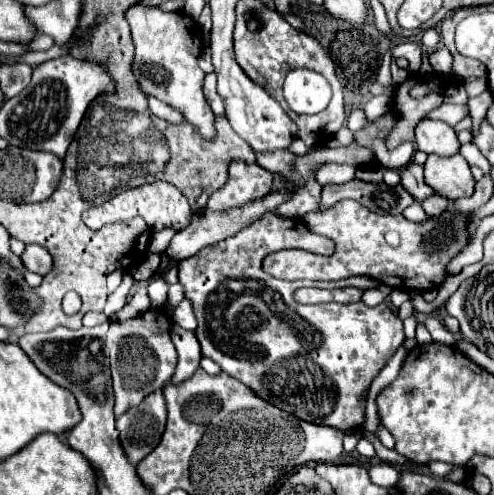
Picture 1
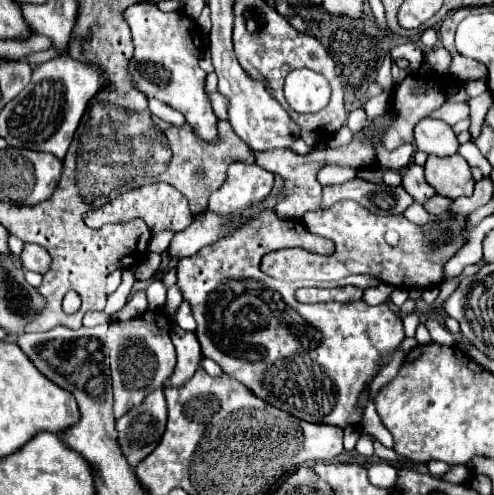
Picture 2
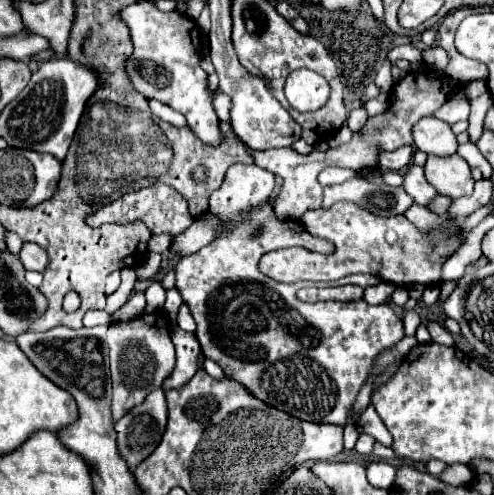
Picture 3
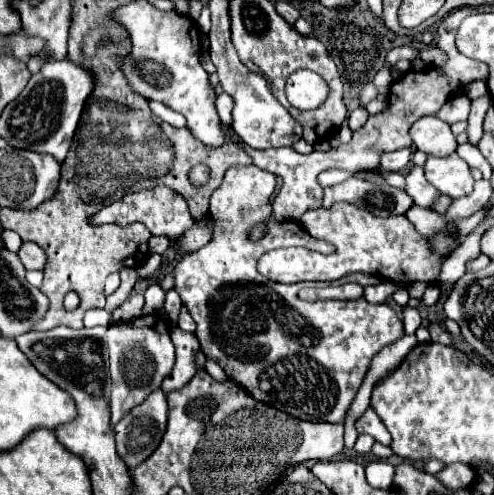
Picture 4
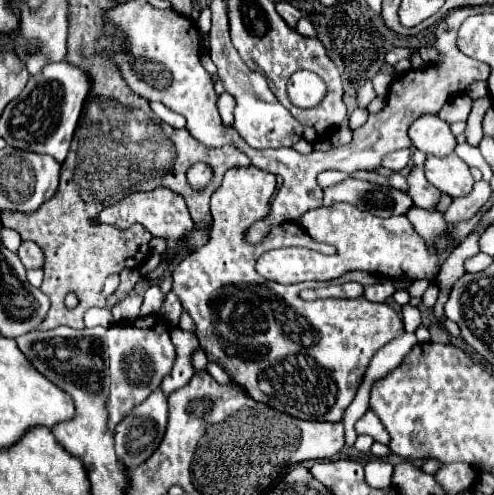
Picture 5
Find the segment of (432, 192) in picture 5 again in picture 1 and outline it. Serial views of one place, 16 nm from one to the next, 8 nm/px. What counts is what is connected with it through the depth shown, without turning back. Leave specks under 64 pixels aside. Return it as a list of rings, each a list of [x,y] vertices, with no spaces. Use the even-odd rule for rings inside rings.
[[[408,164],[404,168],[404,172],[400,174],[402,176],[402,186],[406,188],[408,194],[414,196],[416,202],[424,202],[426,198],[430,198],[434,194],[434,190],[424,182],[424,172],[422,172],[422,166],[418,164]]]

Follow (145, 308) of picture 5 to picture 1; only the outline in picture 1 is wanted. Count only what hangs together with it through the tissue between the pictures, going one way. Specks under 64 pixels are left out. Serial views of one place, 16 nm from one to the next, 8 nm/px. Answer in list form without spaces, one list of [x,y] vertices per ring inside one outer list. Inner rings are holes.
[[[156,276],[150,284],[148,284],[148,296],[150,296],[150,310],[156,310],[156,308],[162,308],[164,302],[166,302],[166,292],[168,292],[168,286],[164,282],[162,276]]]

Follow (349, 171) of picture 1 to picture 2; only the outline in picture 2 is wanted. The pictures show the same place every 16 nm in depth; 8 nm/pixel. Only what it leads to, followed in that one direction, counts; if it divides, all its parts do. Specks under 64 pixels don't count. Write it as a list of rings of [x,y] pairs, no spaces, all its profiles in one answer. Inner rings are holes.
[[[330,165],[320,170],[317,180],[319,180],[322,186],[327,186],[342,184],[354,177],[356,177],[356,170],[353,168]]]

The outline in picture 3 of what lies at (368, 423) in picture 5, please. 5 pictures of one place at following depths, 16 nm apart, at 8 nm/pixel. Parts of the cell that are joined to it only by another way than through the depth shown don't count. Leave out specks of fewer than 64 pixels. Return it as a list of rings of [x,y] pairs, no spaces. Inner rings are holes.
[[[368,406],[364,410],[364,414],[360,416],[360,420],[356,424],[356,430],[360,434],[370,434],[374,440],[378,440],[384,446],[390,446],[392,444],[390,432],[382,426],[382,420],[376,416],[376,410],[372,410],[372,406]]]

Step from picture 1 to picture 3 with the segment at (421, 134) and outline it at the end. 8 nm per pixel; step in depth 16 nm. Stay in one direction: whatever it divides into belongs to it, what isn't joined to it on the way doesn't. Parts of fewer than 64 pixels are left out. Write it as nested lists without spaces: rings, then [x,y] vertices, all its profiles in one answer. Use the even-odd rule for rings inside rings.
[[[434,116],[420,118],[412,126],[412,138],[418,150],[434,156],[448,156],[448,154],[454,154],[458,148],[458,142],[454,132],[450,130],[450,124]]]

